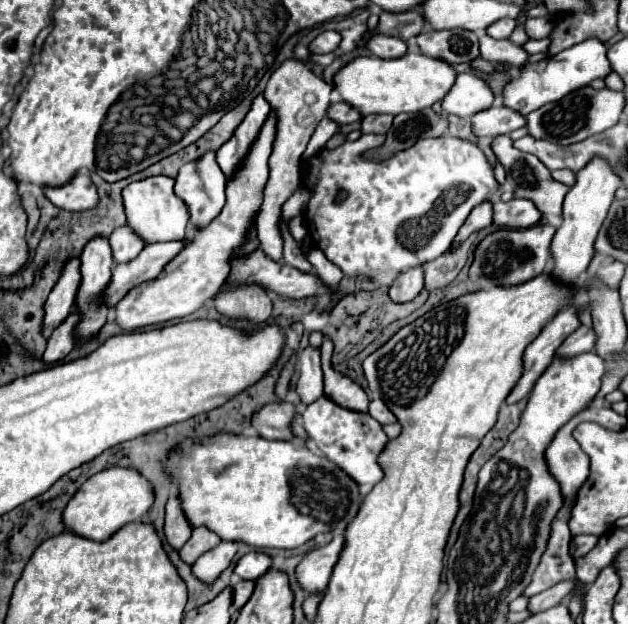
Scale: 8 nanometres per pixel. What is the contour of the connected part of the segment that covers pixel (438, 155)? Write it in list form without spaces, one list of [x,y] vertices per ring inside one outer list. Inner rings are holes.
[[[363,134],[355,142],[345,142],[335,150],[323,150],[319,156],[307,160],[305,184],[313,186],[313,196],[305,210],[309,224],[309,236],[317,248],[323,250],[329,262],[341,268],[347,276],[375,278],[385,270],[405,272],[419,264],[431,262],[445,254],[451,246],[457,230],[469,216],[469,212],[481,202],[497,202],[503,194],[503,186],[495,180],[493,166],[483,150],[467,140],[459,138],[425,138],[383,162],[371,162],[361,158],[369,148],[377,148],[385,142],[385,136]],[[339,188],[349,192],[343,204],[335,204]]]

